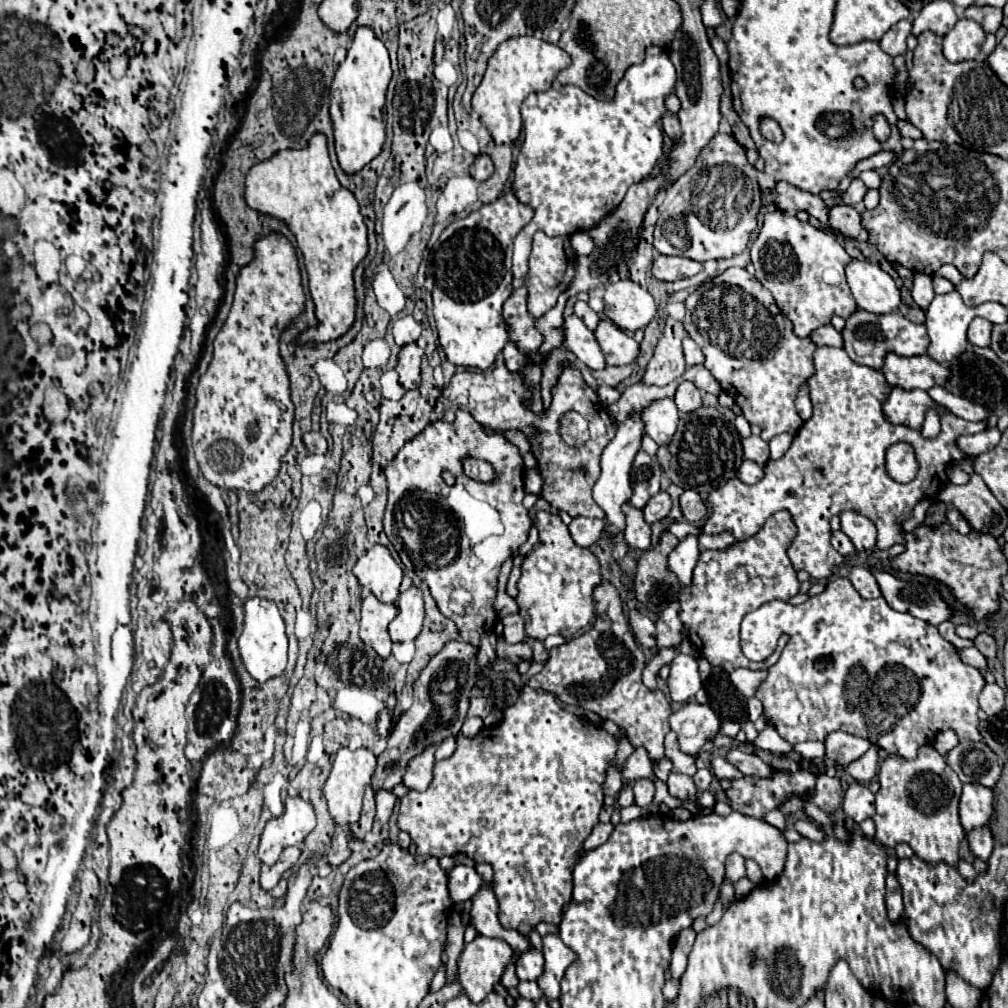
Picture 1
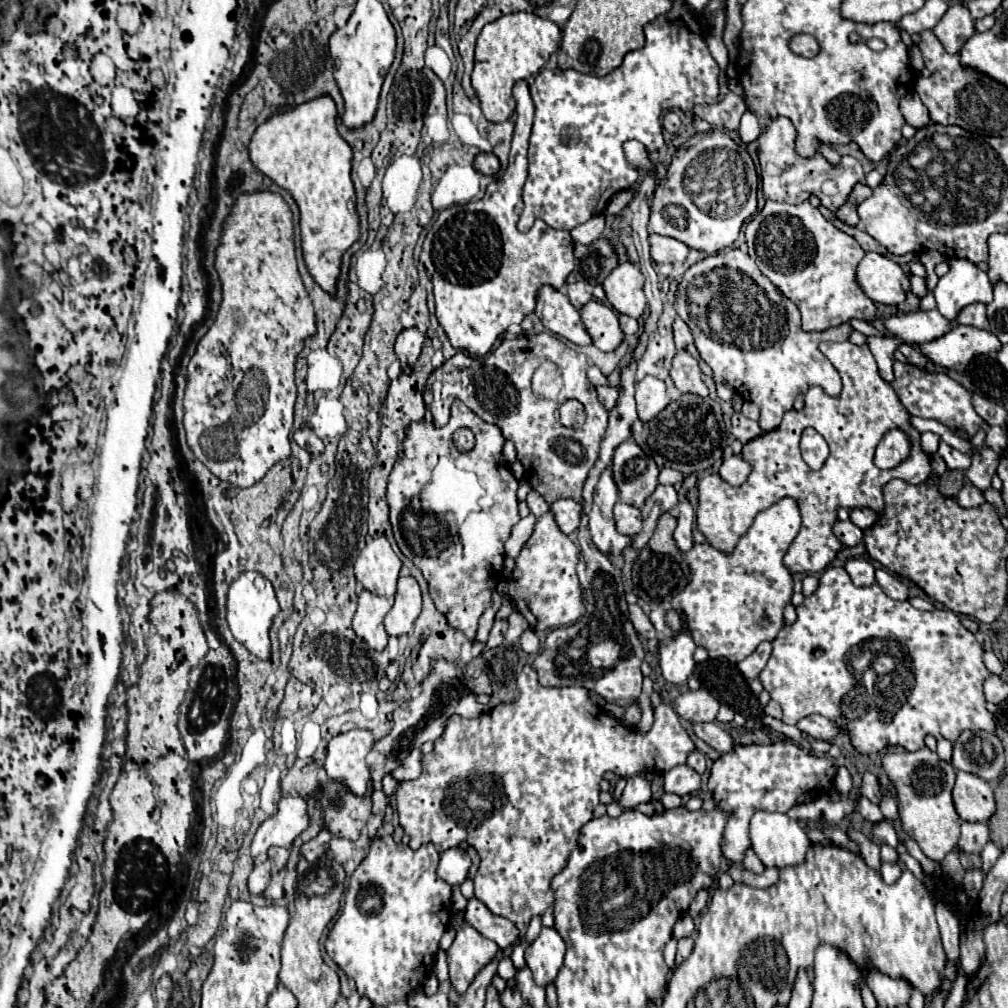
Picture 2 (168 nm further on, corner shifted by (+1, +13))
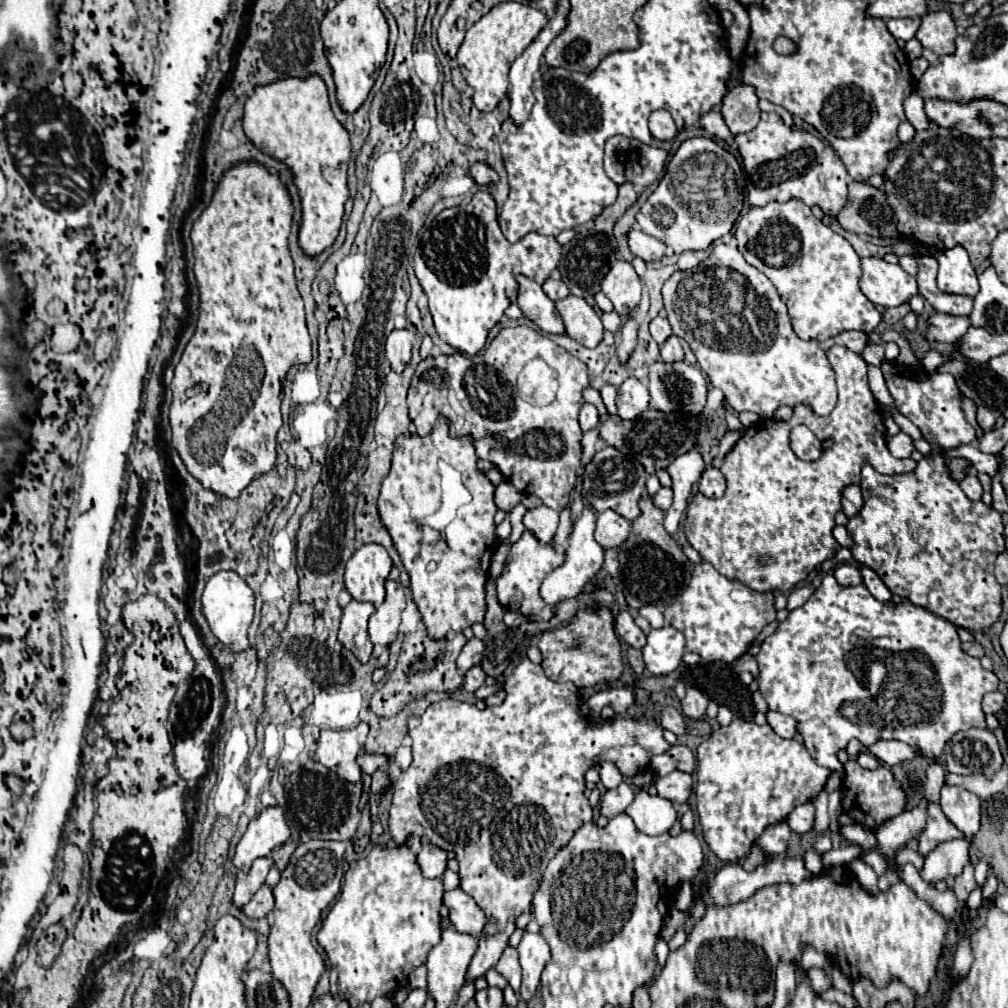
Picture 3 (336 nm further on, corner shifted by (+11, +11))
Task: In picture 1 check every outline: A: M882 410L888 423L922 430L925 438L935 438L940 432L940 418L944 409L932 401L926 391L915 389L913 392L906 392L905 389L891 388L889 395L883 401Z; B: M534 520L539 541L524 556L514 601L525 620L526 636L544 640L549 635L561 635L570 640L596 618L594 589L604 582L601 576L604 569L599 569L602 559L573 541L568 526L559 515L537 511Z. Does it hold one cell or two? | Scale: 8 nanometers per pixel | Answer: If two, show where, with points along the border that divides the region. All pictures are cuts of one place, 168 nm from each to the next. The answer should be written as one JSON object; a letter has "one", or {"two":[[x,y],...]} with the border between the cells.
{"A":{"two":[[940,413],[933,405],[930,405],[925,410],[924,419],[921,422],[922,429]]},"B":"one"}

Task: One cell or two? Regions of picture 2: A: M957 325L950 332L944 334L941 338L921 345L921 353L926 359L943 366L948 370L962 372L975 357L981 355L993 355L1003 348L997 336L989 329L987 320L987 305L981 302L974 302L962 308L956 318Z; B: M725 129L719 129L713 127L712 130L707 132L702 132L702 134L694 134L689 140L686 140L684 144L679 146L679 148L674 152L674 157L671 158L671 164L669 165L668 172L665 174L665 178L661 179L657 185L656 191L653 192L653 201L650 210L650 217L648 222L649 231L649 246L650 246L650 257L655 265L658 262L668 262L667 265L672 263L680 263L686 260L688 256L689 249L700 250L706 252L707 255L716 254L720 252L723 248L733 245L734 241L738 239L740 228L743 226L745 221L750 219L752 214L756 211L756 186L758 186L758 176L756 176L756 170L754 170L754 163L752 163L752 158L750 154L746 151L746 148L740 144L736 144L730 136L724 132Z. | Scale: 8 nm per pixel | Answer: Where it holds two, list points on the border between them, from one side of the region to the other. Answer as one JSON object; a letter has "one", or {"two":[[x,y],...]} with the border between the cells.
{"A":{"two":[[957,325],[959,323],[971,324],[988,329]]},"B":{"two":[[649,233],[653,232],[674,237],[681,241],[688,249]]}}

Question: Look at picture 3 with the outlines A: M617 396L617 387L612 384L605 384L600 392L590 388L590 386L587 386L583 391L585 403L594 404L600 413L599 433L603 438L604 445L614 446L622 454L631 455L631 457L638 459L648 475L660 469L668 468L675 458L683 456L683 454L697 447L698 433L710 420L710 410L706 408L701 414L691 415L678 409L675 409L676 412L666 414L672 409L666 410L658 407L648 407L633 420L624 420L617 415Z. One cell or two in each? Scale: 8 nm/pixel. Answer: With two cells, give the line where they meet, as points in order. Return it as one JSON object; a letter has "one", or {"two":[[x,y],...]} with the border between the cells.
{"A":{"two":[[599,392],[606,411],[610,415],[616,415]]}}

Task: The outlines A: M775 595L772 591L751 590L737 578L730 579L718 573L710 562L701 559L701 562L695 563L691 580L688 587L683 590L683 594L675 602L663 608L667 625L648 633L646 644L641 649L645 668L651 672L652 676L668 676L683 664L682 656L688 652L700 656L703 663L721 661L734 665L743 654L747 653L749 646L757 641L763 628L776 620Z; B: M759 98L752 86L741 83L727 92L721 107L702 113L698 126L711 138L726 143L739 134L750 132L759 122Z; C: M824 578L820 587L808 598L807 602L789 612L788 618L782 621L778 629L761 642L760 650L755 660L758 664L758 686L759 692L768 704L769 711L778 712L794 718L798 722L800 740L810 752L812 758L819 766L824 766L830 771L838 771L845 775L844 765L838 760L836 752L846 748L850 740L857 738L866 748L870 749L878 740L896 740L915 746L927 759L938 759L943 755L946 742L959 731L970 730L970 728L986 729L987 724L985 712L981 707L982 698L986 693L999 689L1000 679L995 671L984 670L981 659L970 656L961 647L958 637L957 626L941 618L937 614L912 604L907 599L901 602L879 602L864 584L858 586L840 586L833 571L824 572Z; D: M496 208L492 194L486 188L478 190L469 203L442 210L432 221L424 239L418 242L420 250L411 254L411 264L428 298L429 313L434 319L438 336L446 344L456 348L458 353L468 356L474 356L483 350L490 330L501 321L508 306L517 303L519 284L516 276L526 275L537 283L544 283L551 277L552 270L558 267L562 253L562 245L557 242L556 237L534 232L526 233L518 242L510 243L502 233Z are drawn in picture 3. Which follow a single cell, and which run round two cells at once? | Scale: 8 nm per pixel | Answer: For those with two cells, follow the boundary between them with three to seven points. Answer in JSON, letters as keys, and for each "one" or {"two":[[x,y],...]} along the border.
{"A":{"two":[[667,624],[672,625],[681,633],[684,638],[686,652]]},"B":{"two":[[720,108],[719,112],[732,138]]},"C":"one","D":"one"}

